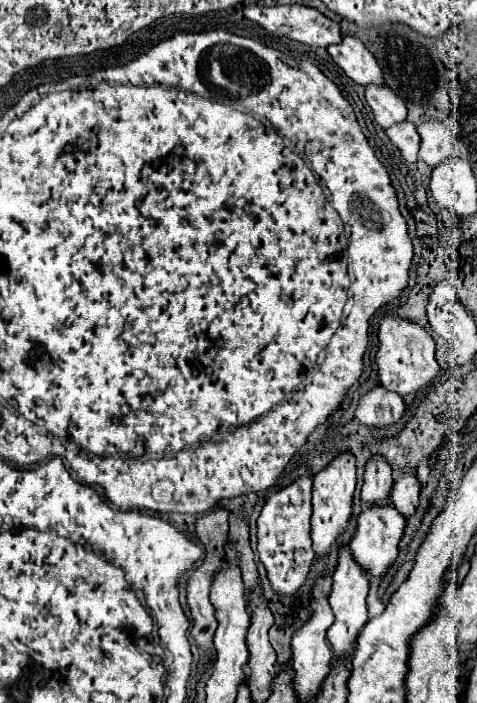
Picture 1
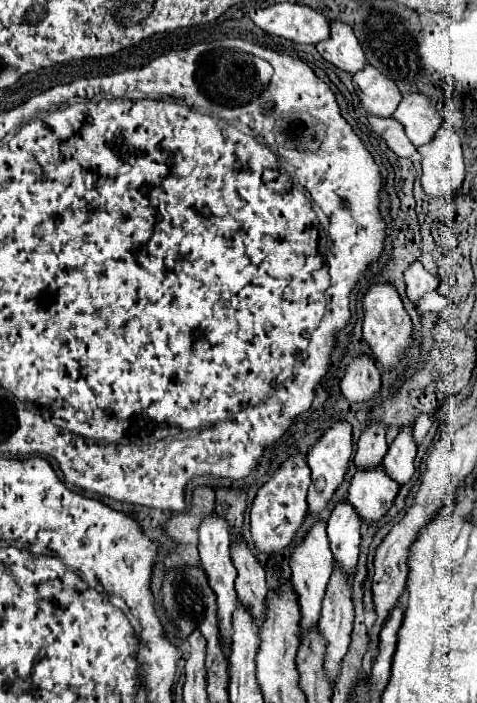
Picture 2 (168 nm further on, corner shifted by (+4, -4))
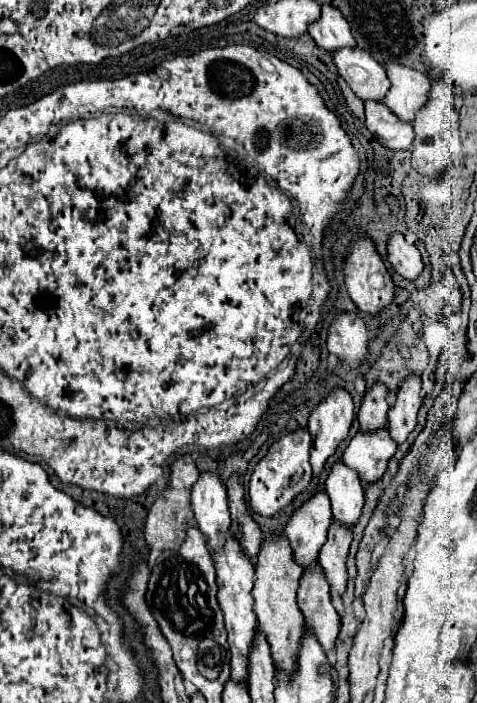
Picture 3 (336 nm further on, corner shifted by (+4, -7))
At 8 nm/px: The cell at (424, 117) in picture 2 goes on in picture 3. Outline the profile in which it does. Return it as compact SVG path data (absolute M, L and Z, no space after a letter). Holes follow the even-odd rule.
M385 62L383 66L391 82L383 104L401 120L413 122L415 112L427 102L427 94L431 88L429 78L419 70L397 62Z

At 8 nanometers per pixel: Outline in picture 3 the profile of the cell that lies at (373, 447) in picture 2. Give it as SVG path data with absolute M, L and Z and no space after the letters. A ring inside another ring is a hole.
M373 382L371 388L367 388L367 392L365 392L359 414L357 414L361 430L369 432L369 430L385 428L387 426L387 410L389 410L387 388L381 382Z

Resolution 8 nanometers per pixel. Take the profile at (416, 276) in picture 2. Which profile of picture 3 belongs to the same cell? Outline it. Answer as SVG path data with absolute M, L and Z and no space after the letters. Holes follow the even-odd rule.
M393 232L387 240L387 252L389 252L389 262L391 266L397 270L397 274L401 274L407 280L415 280L421 270L423 270L423 262L421 262L421 254L415 248L415 244L409 244L405 240L403 234Z

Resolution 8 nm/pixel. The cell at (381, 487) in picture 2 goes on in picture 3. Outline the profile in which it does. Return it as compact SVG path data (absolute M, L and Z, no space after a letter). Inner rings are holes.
M377 428L373 432L357 432L343 454L347 466L359 472L363 482L375 482L387 470L389 458L395 454L397 444L389 440L389 428Z

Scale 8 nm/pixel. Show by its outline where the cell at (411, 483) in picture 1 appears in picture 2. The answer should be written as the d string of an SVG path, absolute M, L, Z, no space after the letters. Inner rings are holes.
M411 429L401 431L389 445L389 451L383 459L383 467L389 473L389 477L393 477L393 481L397 481L399 487L407 485L415 473L415 465L413 465L415 453L417 453L417 447L413 443Z

